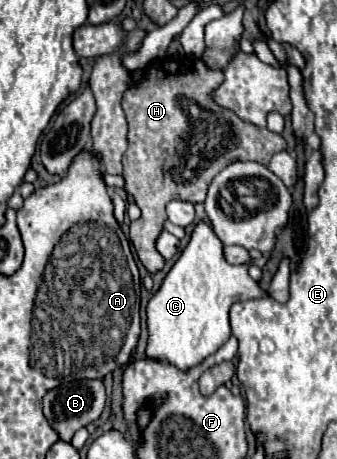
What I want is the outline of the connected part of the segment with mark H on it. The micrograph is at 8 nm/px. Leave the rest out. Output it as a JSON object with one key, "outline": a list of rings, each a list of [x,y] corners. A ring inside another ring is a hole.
{"outline":[[[190,59],[190,61],[160,61],[154,67],[150,67],[152,75],[146,75],[142,85],[132,85],[124,93],[122,109],[128,119],[128,149],[122,157],[124,165],[124,191],[128,191],[136,205],[140,207],[142,215],[138,221],[132,221],[129,226],[129,240],[142,265],[156,273],[164,267],[164,257],[156,251],[154,241],[162,231],[162,223],[166,221],[166,203],[170,199],[182,199],[190,203],[202,203],[206,199],[206,191],[212,185],[214,177],[226,169],[234,161],[258,161],[262,165],[268,165],[274,153],[286,149],[286,141],[282,135],[274,135],[268,129],[260,129],[256,125],[250,125],[242,119],[238,119],[232,111],[226,111],[218,107],[210,99],[210,91],[222,83],[224,73],[220,69],[210,69],[202,59]]]}

